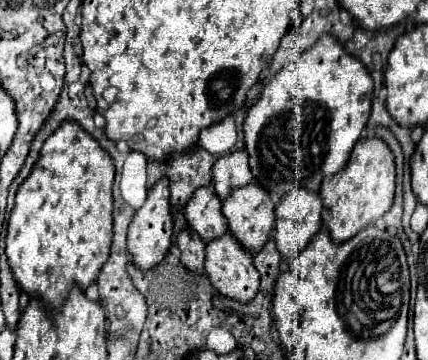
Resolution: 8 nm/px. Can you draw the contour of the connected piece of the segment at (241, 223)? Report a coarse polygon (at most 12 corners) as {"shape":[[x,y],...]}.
{"shape":[[258,185],[222,205],[228,231],[258,253],[274,229],[274,203]]}

